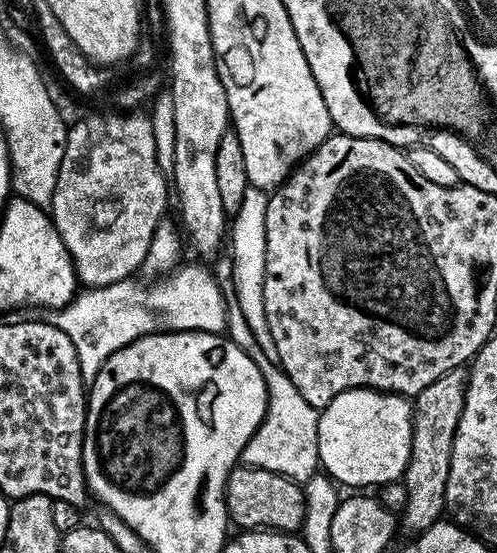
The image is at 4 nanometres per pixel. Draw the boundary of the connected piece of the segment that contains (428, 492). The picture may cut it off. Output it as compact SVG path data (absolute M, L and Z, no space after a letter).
M456 366L451 372L443 372L439 380L427 384L423 392L412 399L413 435L411 456L403 475L406 488L406 506L399 514L402 527L416 536L442 521L447 492L447 476L451 472L451 448L455 432L459 428L459 416L463 416L465 389L469 383L469 371L465 366Z

